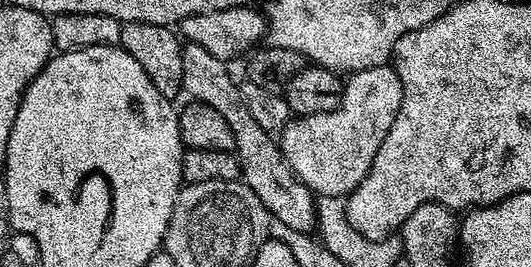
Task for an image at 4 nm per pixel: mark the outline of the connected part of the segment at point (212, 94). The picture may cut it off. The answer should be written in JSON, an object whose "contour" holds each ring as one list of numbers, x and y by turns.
{"contour":[[185,42,182,53,183,90,189,91,195,102,210,105,210,109,218,109,218,113,222,113,222,118,226,120,226,125,230,125,236,138,240,179,258,197,271,218,295,231,311,232,316,225,317,196,296,178,290,164,281,155,277,140,269,131,262,129,254,117,250,117,240,92,240,83,232,80,228,67,225,60,214,57,214,53,206,53,202,45]]}

